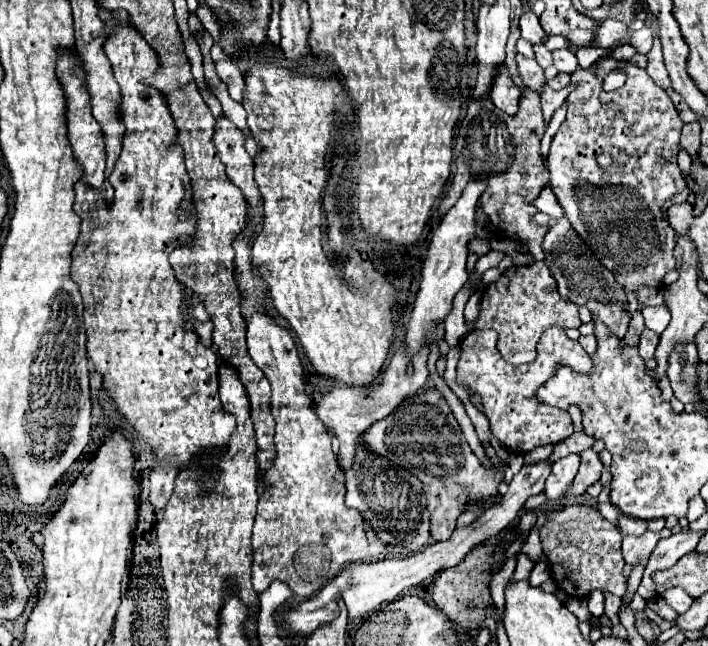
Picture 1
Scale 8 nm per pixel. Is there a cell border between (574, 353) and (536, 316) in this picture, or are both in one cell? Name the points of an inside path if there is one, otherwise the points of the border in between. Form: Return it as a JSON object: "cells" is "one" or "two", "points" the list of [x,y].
{"cells":"two","points":[[527,363],[532,363],[536,359],[538,342],[542,334],[550,326],[559,326],[566,331]]}

